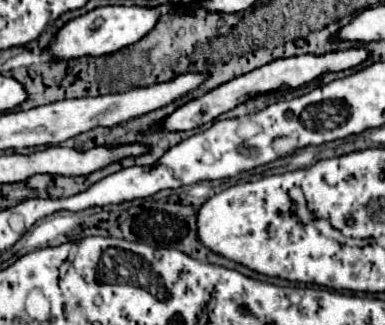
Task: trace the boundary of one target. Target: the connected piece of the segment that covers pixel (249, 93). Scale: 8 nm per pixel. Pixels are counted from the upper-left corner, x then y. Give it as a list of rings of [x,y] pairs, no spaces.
[[[353,47],[353,49],[345,49],[345,51],[329,51],[323,55],[299,55],[299,57],[289,57],[289,59],[275,59],[251,73],[245,73],[229,83],[223,83],[221,87],[213,89],[211,93],[193,99],[189,103],[185,103],[183,107],[179,107],[173,115],[169,115],[163,121],[163,131],[191,131],[195,127],[201,127],[213,119],[217,119],[221,113],[231,111],[233,107],[245,103],[247,99],[253,99],[257,95],[269,93],[269,91],[279,91],[279,89],[289,89],[289,87],[303,87],[305,83],[317,79],[319,75],[327,73],[327,71],[345,71],[351,67],[361,65],[367,59],[367,49],[365,47]]]

